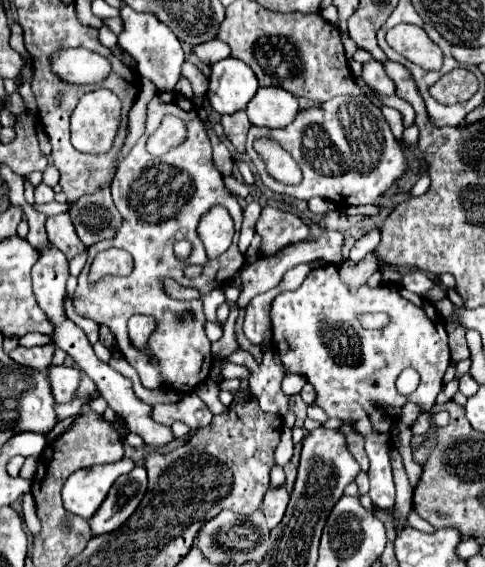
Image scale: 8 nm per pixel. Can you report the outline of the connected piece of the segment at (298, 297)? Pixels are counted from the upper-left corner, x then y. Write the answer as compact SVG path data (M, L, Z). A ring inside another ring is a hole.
M324 264L314 268L298 290L280 292L274 298L272 334L274 350L286 374L302 374L318 394L316 404L330 418L356 424L356 430L366 440L366 454L370 458L368 494L376 506L392 506L394 482L388 458L392 418L386 414L386 406L402 406L408 400L434 402L442 390L442 376L450 364L450 348L438 312L430 318L424 298L392 282L378 288L362 284L358 294L352 294L342 282L338 268ZM360 312L386 312L390 322L380 330L366 330L356 320ZM404 368L414 368L420 374L420 384L410 396L402 396L394 384Z

